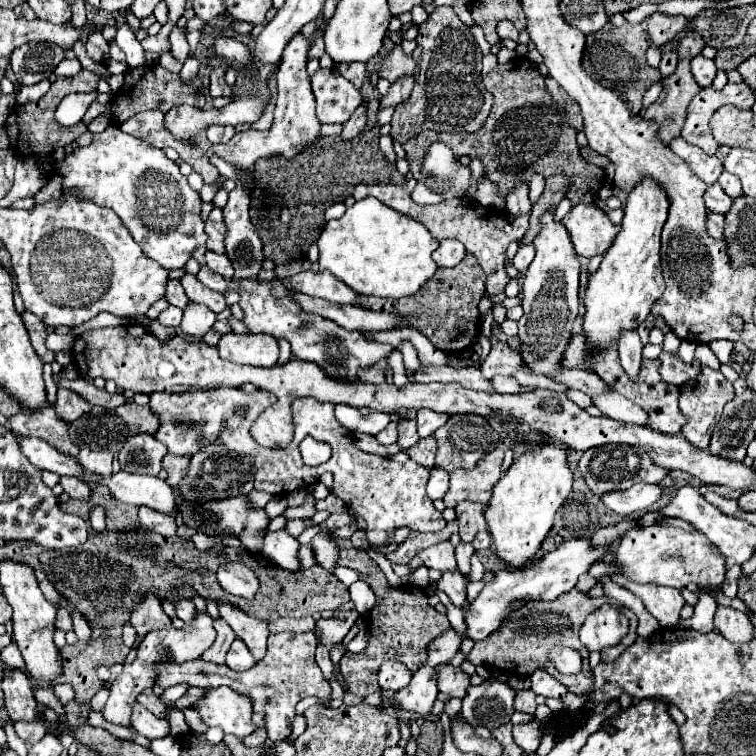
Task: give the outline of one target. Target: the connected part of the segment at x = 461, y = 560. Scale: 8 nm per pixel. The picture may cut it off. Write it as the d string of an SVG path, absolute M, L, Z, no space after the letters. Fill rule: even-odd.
M459 542L455 550L457 550L457 568L461 570L461 574L469 576L469 558L475 554L475 548L467 542Z

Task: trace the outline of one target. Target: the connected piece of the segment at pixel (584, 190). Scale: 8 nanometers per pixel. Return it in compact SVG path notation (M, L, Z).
M513 58L513 62L497 64L485 78L485 88L493 96L493 108L485 126L475 134L441 134L425 130L403 144L407 160L413 172L413 178L421 176L421 166L427 156L427 150L433 142L443 142L453 150L455 158L469 156L471 160L481 160L485 166L485 178L493 180L499 188L499 194L507 194L521 182L531 182L535 174L549 178L551 174L569 176L567 198L577 202L595 202L597 192L603 186L605 172L603 168L589 164L581 158L579 146L575 140L575 130L567 126L563 108L549 98L545 92L543 76L537 70L537 64L527 58Z

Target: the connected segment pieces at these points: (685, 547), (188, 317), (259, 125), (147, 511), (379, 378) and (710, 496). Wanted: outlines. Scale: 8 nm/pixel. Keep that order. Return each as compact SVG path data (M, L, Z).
M661 524L627 530L615 550L615 566L617 574L631 582L671 586L679 590L689 582L695 582L699 588L713 590L725 580L725 558L711 550L709 540L705 540L701 532L687 532Z
M189 304L185 308L185 314L183 314L183 322L179 326L179 330L183 334L189 334L189 336L197 336L197 338L203 338L211 326L215 324L215 314L211 310L207 310L205 306L201 304Z
M269 102L258 122L253 123L251 127L258 131L268 130L272 125L274 109L275 103Z
M139 506L139 522L155 532L155 534L161 534L161 536L175 536L175 530L177 530L177 524L173 518L169 516L161 516L159 512L153 512L151 508L145 508L145 506Z
M381 360L379 364L375 364L373 368L361 370L361 382L371 382L371 384L383 384L385 382L385 374L387 374L387 360Z
M710 491L707 492L704 497L709 503L713 504L715 507L719 508L723 513L727 515L738 517L743 513L743 511L738 506L737 500L735 499L726 499Z

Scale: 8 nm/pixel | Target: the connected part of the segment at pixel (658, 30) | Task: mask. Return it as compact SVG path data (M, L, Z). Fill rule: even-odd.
M653 14L647 22L647 34L649 40L655 46L661 46L669 42L679 30L683 30L687 20L683 16L667 16L667 14Z

